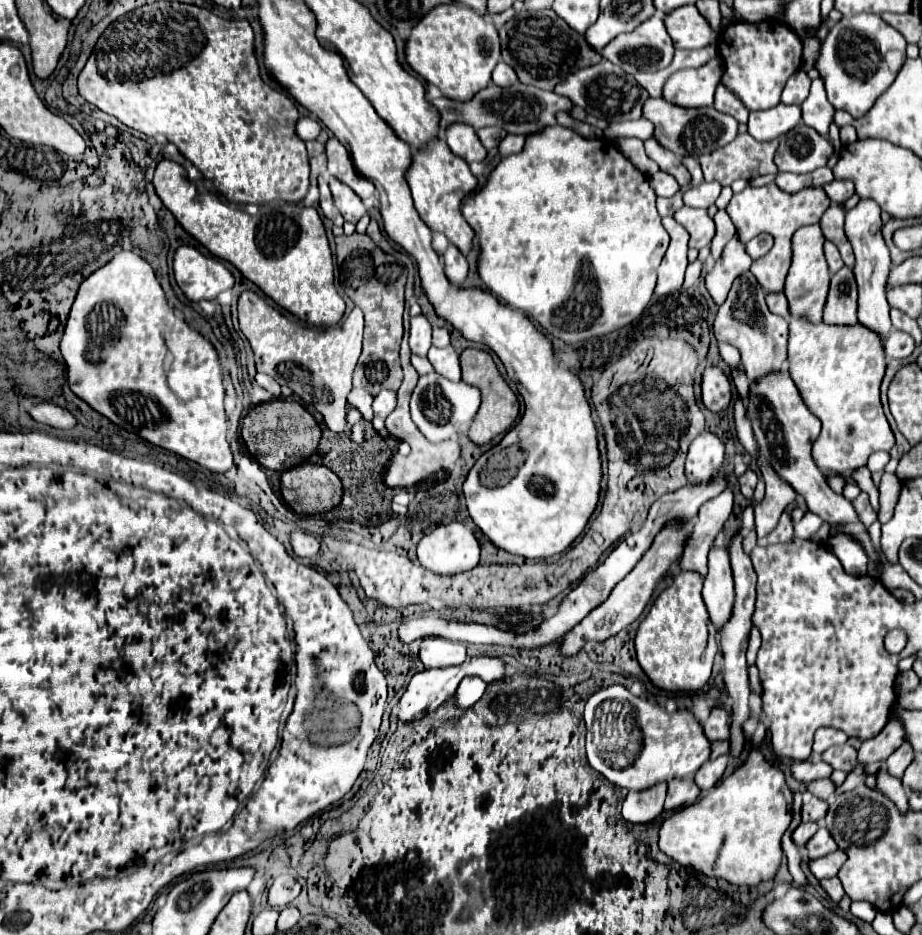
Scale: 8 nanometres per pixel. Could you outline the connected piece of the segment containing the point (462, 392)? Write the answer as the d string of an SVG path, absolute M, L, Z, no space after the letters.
M436 371L422 375L418 379L418 385L416 385L416 389L412 393L412 401L410 401L412 421L416 423L420 433L430 443L442 443L448 439L456 439L460 427L474 419L478 407L480 407L480 391L474 385L468 385L464 381L452 383L446 377L438 375Z

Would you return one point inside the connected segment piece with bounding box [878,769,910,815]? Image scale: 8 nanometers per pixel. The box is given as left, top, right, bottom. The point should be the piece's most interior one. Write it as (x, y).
(891, 787)

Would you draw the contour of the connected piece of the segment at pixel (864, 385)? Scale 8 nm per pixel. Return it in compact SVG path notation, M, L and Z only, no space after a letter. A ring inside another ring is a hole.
M792 317L788 337L788 363L790 375L800 389L804 403L822 421L822 431L812 445L812 457L820 471L854 471L866 465L874 451L890 451L894 447L894 435L880 405L880 383L886 367L884 349L880 337L874 331L862 327L860 323L854 327L836 327L826 323L814 325L804 317Z

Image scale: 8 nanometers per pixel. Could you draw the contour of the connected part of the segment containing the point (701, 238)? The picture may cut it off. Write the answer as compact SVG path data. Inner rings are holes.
M682 207L674 213L674 219L686 227L690 233L690 247L692 249L702 249L710 245L714 237L714 221L708 217L706 209L692 209L692 207Z

